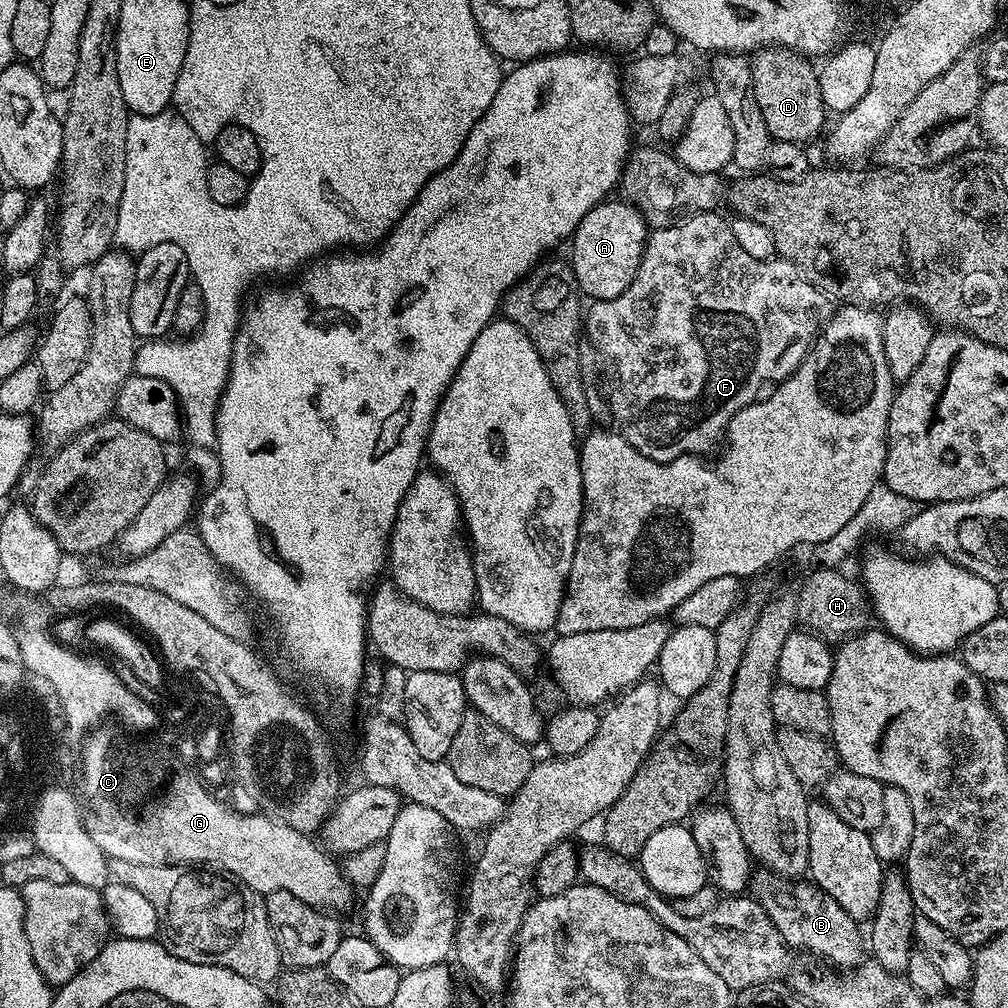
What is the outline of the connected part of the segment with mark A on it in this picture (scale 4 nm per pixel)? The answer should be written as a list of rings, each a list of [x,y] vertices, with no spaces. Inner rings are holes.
[[[608,198],[594,206],[576,232],[570,238],[572,273],[576,275],[576,286],[589,301],[618,298],[634,278],[644,257],[644,246],[650,235],[649,225],[638,209],[620,198]]]

